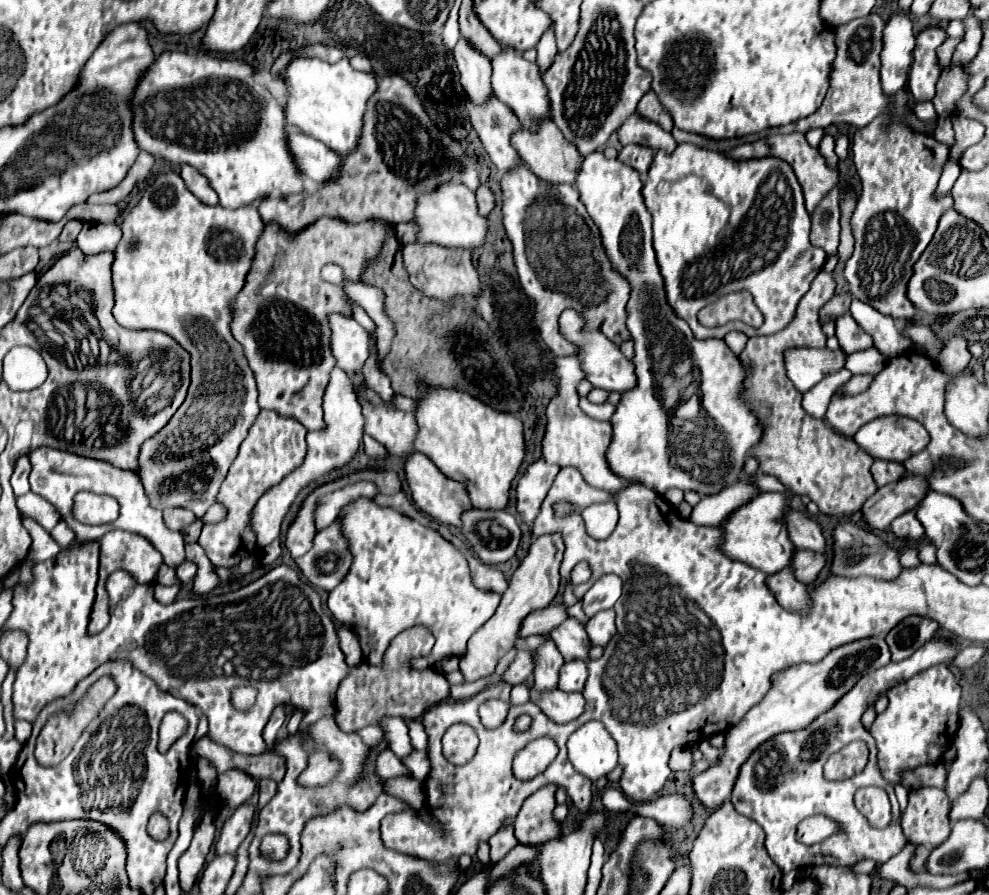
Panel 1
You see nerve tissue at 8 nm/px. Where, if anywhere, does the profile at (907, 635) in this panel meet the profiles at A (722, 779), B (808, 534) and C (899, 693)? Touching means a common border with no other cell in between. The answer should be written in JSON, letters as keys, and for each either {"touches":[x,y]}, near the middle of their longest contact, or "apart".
{"A":{"touches":[888,648]},"B":"apart","C":"apart"}

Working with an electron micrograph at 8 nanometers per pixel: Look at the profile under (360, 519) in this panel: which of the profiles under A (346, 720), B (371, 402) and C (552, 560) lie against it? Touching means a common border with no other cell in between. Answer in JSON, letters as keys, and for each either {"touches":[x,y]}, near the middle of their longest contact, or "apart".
{"A":{"touches":[400,633]},"B":"apart","C":{"touches":[480,627]}}

